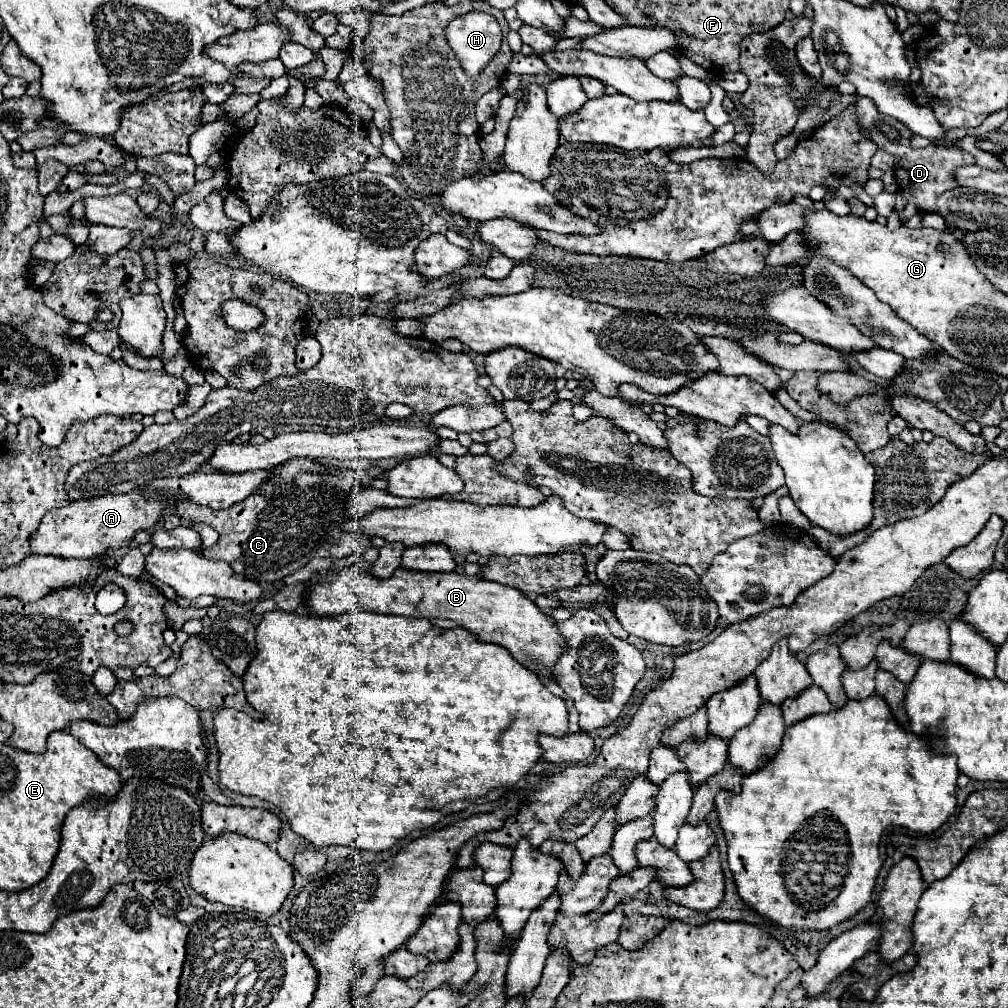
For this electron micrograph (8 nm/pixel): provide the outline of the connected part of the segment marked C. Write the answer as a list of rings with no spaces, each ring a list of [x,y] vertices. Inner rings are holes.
[[[294,458],[294,460],[286,460],[284,464],[272,466],[268,472],[272,472],[270,480],[264,480],[252,496],[230,506],[228,510],[216,512],[208,506],[196,506],[192,502],[176,504],[176,514],[180,518],[206,522],[220,534],[218,542],[202,552],[206,558],[224,560],[226,564],[230,564],[230,568],[234,572],[238,572],[240,576],[244,576],[248,580],[278,582],[284,576],[306,566],[312,558],[342,558],[348,554],[362,554],[366,548],[372,546],[370,536],[346,532],[344,526],[340,526],[340,524],[352,520],[346,516],[346,508],[348,508],[352,490],[356,486],[362,486],[362,488],[372,486],[372,482],[376,478],[384,478],[386,470],[382,470],[378,466],[368,468],[368,470],[354,470],[354,468],[346,468],[346,466],[320,464],[318,460],[312,460],[312,458]]]

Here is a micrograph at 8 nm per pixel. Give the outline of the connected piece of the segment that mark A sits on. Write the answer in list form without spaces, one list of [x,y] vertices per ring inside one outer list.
[[[108,494],[90,500],[76,500],[64,508],[46,512],[38,530],[30,536],[30,552],[58,558],[94,558],[112,548],[128,546],[136,530],[154,528],[166,510],[166,500],[140,500],[132,494]]]

